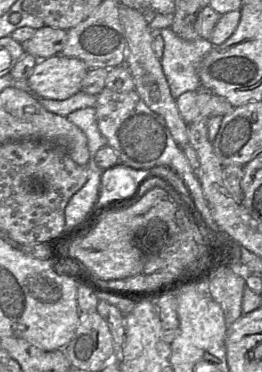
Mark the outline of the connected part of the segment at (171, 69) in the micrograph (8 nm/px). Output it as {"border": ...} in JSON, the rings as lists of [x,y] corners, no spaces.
{"border":[[[171,28],[158,30],[155,34],[159,34],[164,41],[160,62],[172,97],[176,100],[185,92],[200,89],[200,66],[214,45],[202,37],[184,40]]]}

